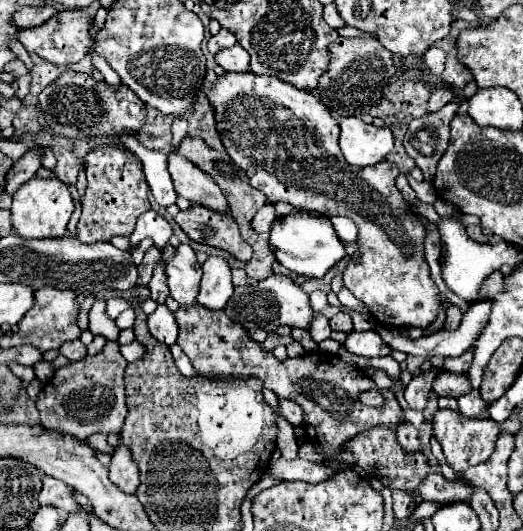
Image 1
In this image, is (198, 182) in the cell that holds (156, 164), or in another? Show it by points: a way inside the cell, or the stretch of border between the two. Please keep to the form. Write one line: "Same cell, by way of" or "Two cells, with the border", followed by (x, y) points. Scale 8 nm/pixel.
Two cells, with the border (167, 155), (168, 170), (170, 171), (170, 176), (172, 177), (176, 192), (178, 193), (179, 197)

